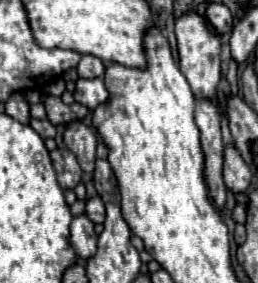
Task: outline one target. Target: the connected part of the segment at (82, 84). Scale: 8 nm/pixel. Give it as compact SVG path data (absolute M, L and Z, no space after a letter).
M100 77L98 79L78 79L74 99L78 103L86 105L88 109L98 107L100 103L104 103L108 99L108 91L104 87L104 81Z

